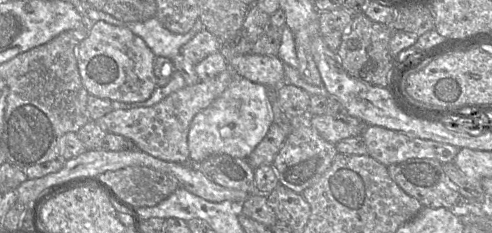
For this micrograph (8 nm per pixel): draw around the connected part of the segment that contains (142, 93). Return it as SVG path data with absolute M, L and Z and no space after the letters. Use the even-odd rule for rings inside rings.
M105 21L89 24L87 37L76 46L83 85L90 95L124 103L146 101L158 87L154 75L156 56L131 30Z

